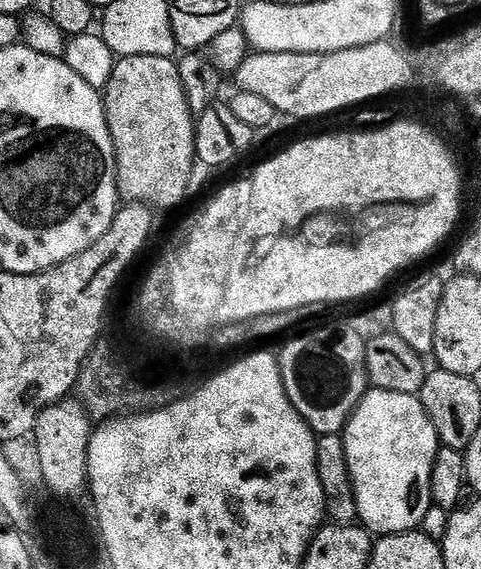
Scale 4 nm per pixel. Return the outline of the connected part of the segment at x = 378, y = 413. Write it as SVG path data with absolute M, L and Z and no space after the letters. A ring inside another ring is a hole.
M367 390L350 412L341 436L350 484L354 487L354 501L358 506L358 519L379 536L399 535L402 531L411 530L416 523L414 498L421 487L423 490L424 485L429 484L430 466L440 446L436 429L422 408L421 398L391 391Z

